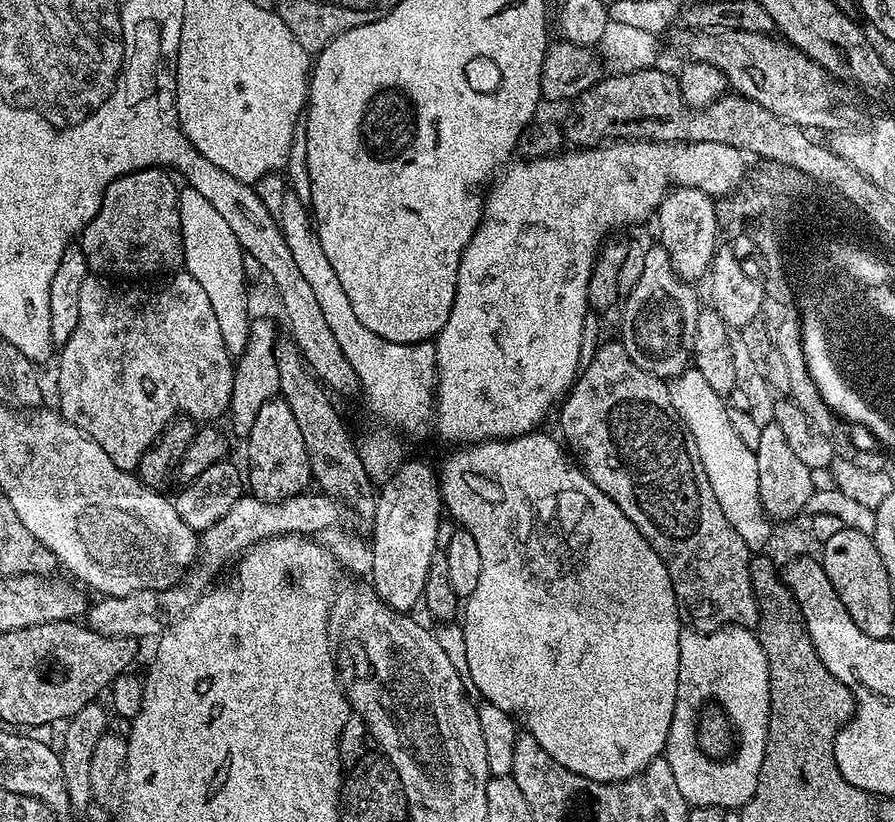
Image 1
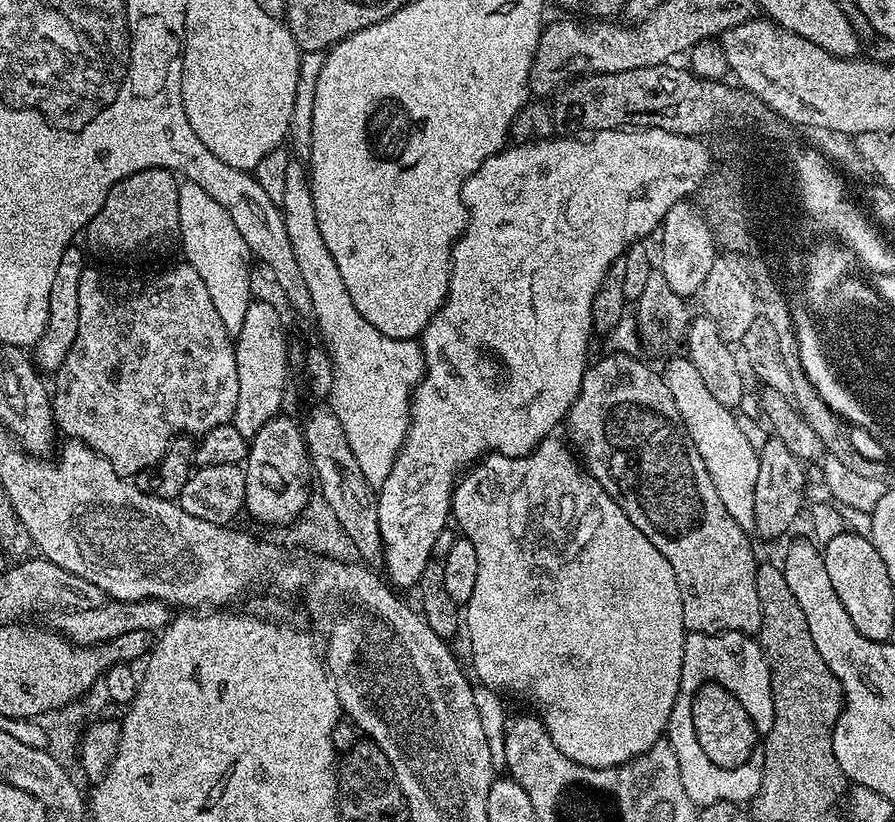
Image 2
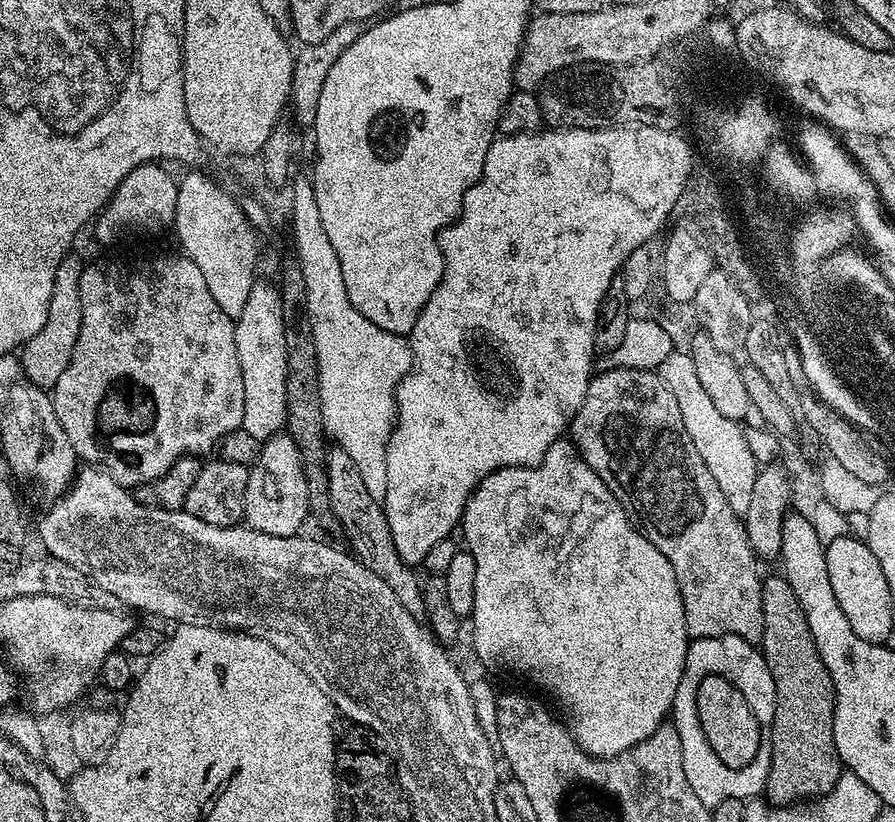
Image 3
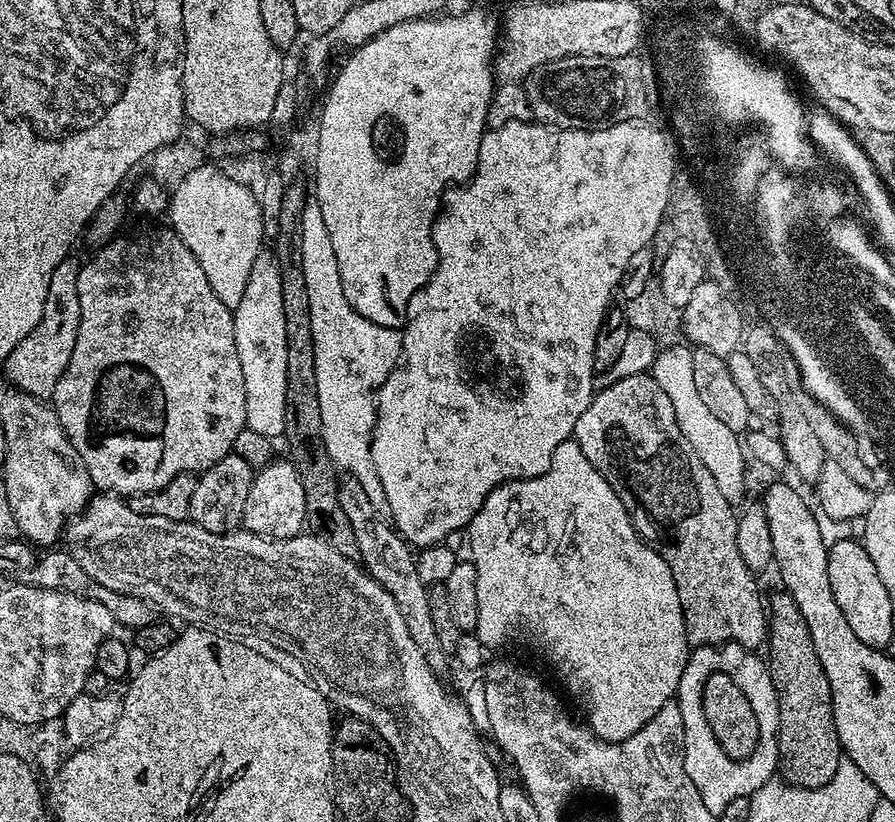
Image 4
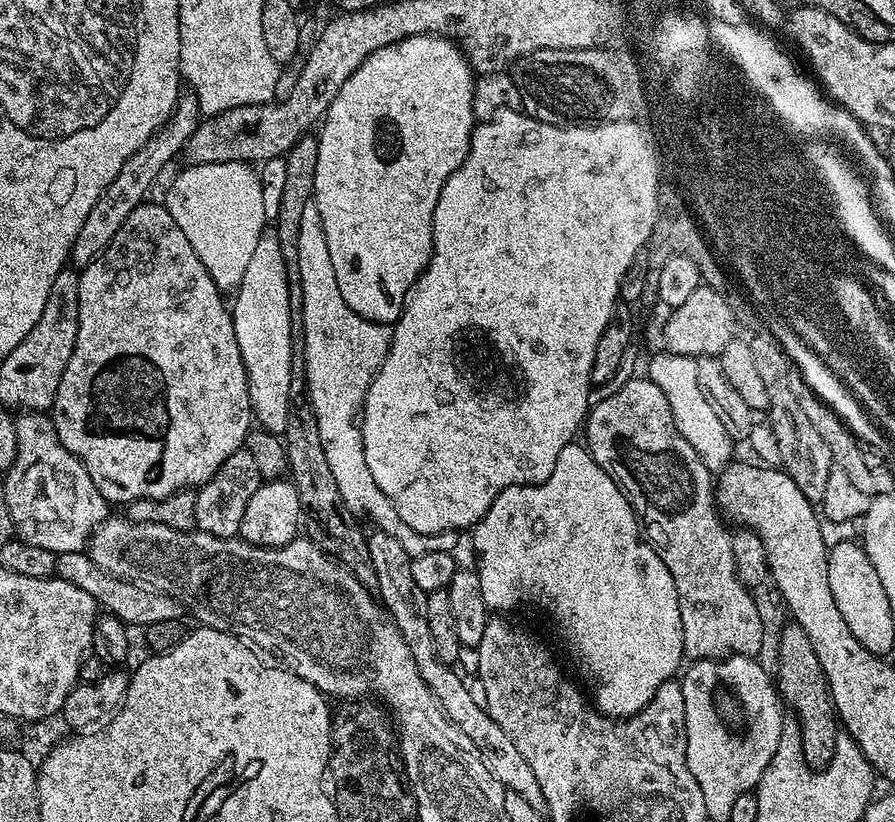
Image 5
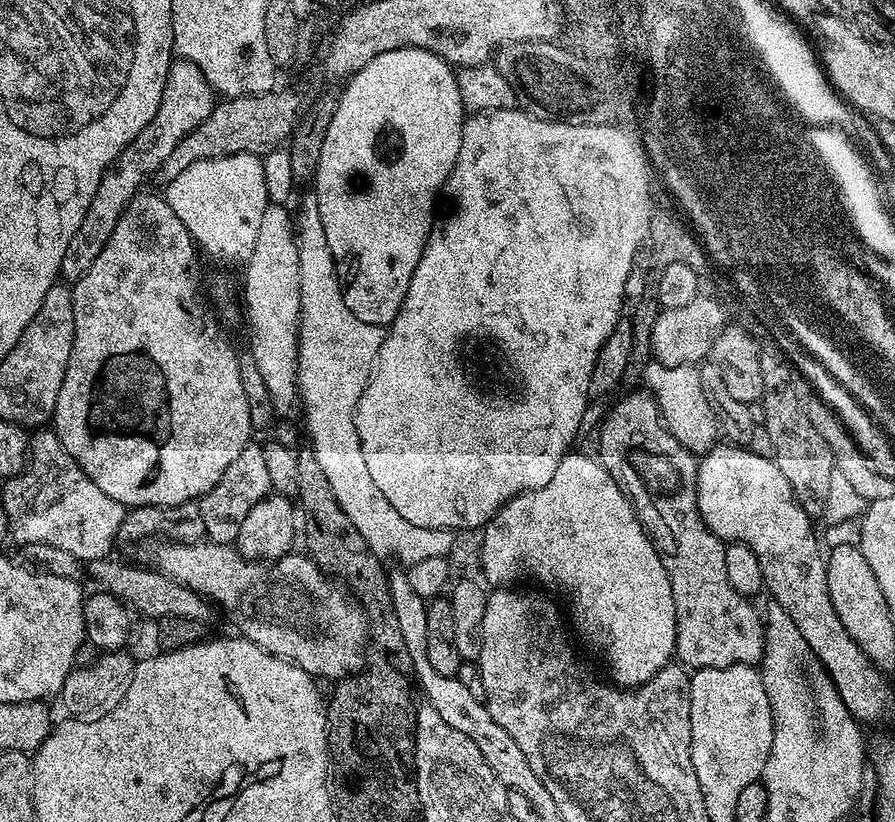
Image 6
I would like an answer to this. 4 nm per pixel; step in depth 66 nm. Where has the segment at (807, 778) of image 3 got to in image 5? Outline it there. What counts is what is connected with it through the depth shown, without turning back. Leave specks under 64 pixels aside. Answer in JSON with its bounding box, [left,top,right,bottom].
[774,622,838,770]

